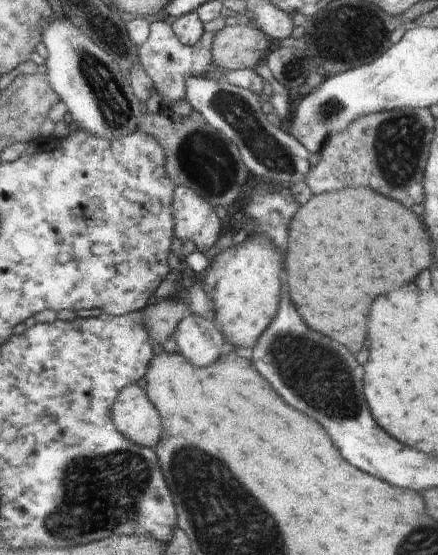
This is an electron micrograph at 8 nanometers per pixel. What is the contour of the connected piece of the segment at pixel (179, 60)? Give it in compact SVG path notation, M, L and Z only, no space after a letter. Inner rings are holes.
M152 22L147 40L137 48L137 58L144 72L151 78L154 88L161 95L165 106L170 102L185 100L185 88L189 78L208 78L208 71L221 72L223 68L213 64L213 40L215 34L204 31L197 44L185 46L179 42L167 22Z

